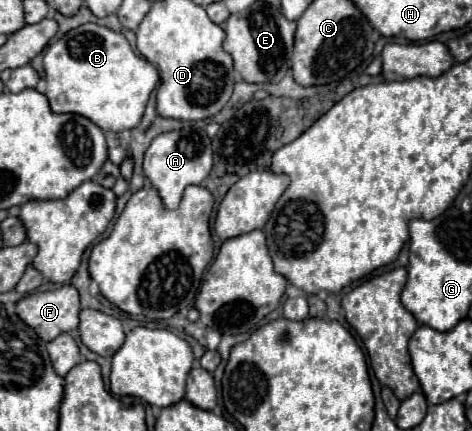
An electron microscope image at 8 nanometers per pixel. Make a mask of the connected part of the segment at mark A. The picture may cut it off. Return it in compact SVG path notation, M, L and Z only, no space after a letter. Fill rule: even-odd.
M184 128L160 134L152 140L144 156L144 174L160 192L166 208L178 208L182 192L190 184L200 184L212 168L212 144L204 130Z

